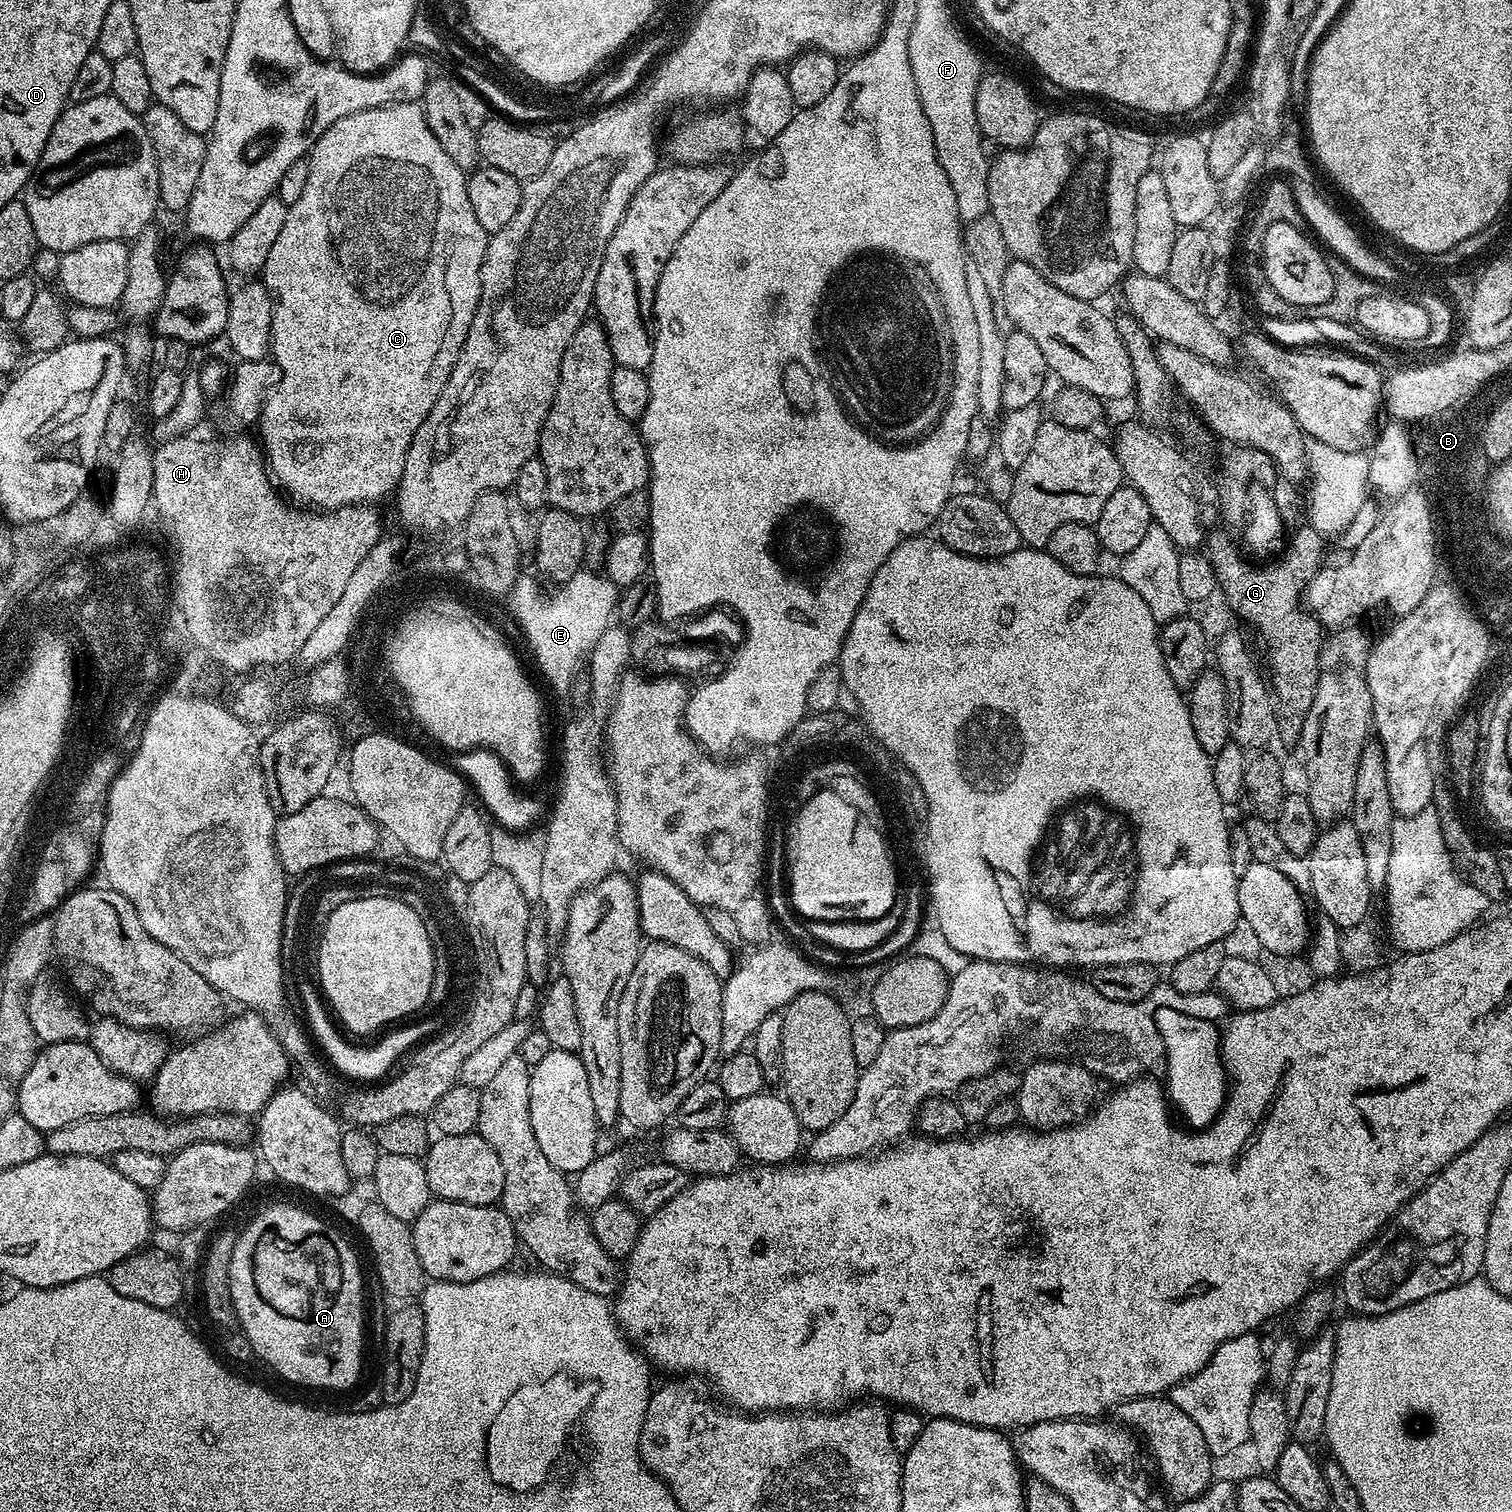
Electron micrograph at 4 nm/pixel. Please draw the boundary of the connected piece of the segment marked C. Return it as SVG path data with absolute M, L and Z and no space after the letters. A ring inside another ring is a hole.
M419 103L388 104L385 108L346 114L346 118L338 118L338 122L325 130L306 159L306 187L302 189L298 202L288 205L286 222L262 269L262 283L271 293L272 299L270 356L280 367L280 380L260 412L258 443L267 471L285 497L316 510L350 508L357 504L371 505L376 502L372 500L380 499L388 491L389 495L399 485L410 442L414 442L418 426L426 422L426 414L434 410L434 402L438 402L438 394L442 394L442 386L446 386L450 370L454 370L454 362L458 362L458 354L466 342L466 334L478 310L480 271L490 234L482 230L482 225L474 214L474 206L470 206L468 176L458 166L454 166L450 154L442 150L442 142L434 138Z

